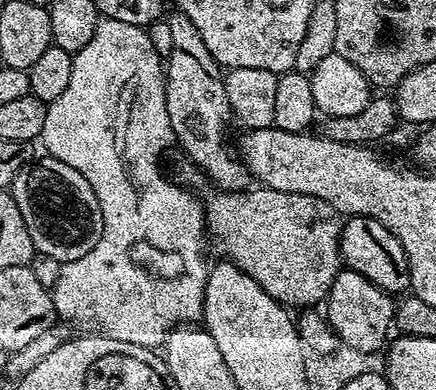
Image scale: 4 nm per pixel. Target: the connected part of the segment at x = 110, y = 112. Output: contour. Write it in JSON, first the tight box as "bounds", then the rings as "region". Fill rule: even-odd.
{"bounds":[40,17,210,349],"region":[[[105,17],[100,20],[98,27],[94,31],[94,39],[90,39],[90,43],[86,43],[86,47],[82,47],[82,51],[78,51],[72,58],[72,70],[70,71],[70,87],[66,87],[66,91],[62,91],[62,95],[58,95],[58,99],[54,99],[48,105],[48,114],[46,115],[46,123],[42,127],[40,137],[46,148],[47,156],[58,159],[62,163],[66,163],[70,167],[74,167],[74,171],[78,171],[86,179],[86,183],[90,183],[90,187],[94,187],[94,195],[98,199],[98,207],[102,211],[102,235],[98,239],[98,243],[94,243],[94,251],[90,251],[86,255],[82,255],[82,259],[74,259],[73,261],[63,262],[60,266],[60,274],[58,275],[58,283],[50,290],[52,295],[52,302],[56,308],[57,318],[61,322],[67,323],[69,326],[75,327],[80,331],[91,331],[96,335],[103,335],[110,339],[118,339],[122,343],[134,343],[135,345],[141,345],[147,349],[156,349],[157,347],[163,346],[165,338],[173,329],[177,327],[187,326],[189,323],[196,323],[203,318],[204,315],[204,288],[208,282],[208,274],[210,272],[209,262],[204,262],[204,241],[206,245],[206,222],[204,219],[204,207],[199,196],[195,197],[191,188],[185,187],[183,184],[171,181],[170,178],[164,177],[164,173],[160,170],[160,156],[164,153],[164,148],[168,144],[172,145],[174,138],[171,129],[170,115],[167,114],[166,107],[166,85],[165,85],[165,62],[162,60],[161,55],[154,49],[153,44],[150,41],[150,35],[148,34],[147,28],[139,25],[131,25],[130,23],[122,23],[118,19],[110,19]]]}

